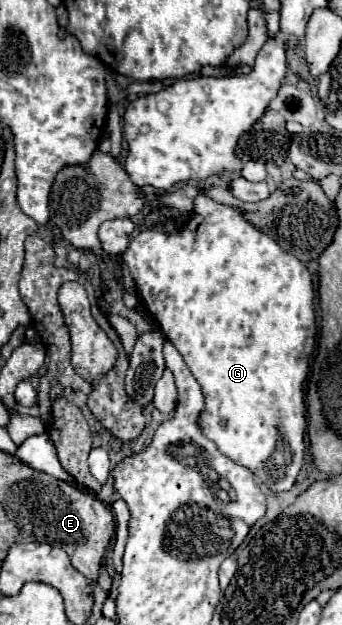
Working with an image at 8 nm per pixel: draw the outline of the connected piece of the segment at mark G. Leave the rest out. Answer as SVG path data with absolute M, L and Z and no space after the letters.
M203 191L195 197L193 219L189 219L189 223L185 225L183 231L163 233L163 231L147 229L147 231L141 231L139 235L133 237L127 251L123 255L119 255L119 259L115 261L113 277L119 285L121 285L121 275L123 275L123 271L121 271L123 263L129 267L129 273L131 273L131 279L137 287L139 299L143 299L149 313L157 319L163 335L177 347L177 351L183 355L187 367L191 369L193 377L201 383L201 389L205 395L205 411L199 419L199 423L203 427L203 435L207 439L211 439L223 455L227 455L229 459L233 459L235 463L239 463L243 467L249 467L255 473L255 477L271 491L289 491L303 467L305 431L307 431L307 417L305 417L307 407L305 407L303 383L309 373L309 357L315 347L315 331L317 331L315 311L313 311L313 283L311 283L311 273L307 271L307 267L295 255L289 255L287 251L283 251L279 247L279 243L269 233L263 233L261 229L253 227L253 223L249 223L237 209L209 199L209 195Z

